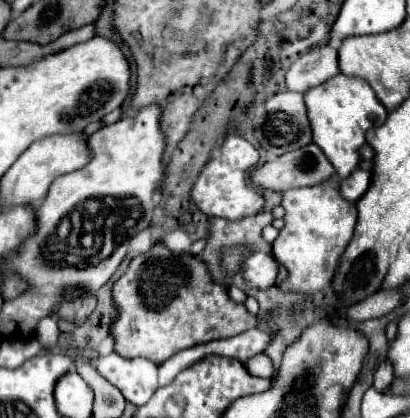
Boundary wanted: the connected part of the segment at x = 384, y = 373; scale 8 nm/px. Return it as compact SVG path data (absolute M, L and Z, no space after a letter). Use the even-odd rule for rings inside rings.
M390 362L380 364L380 368L374 374L374 388L376 388L376 392L384 394L390 388L392 380L394 380L394 374L392 374L392 368L390 368Z

